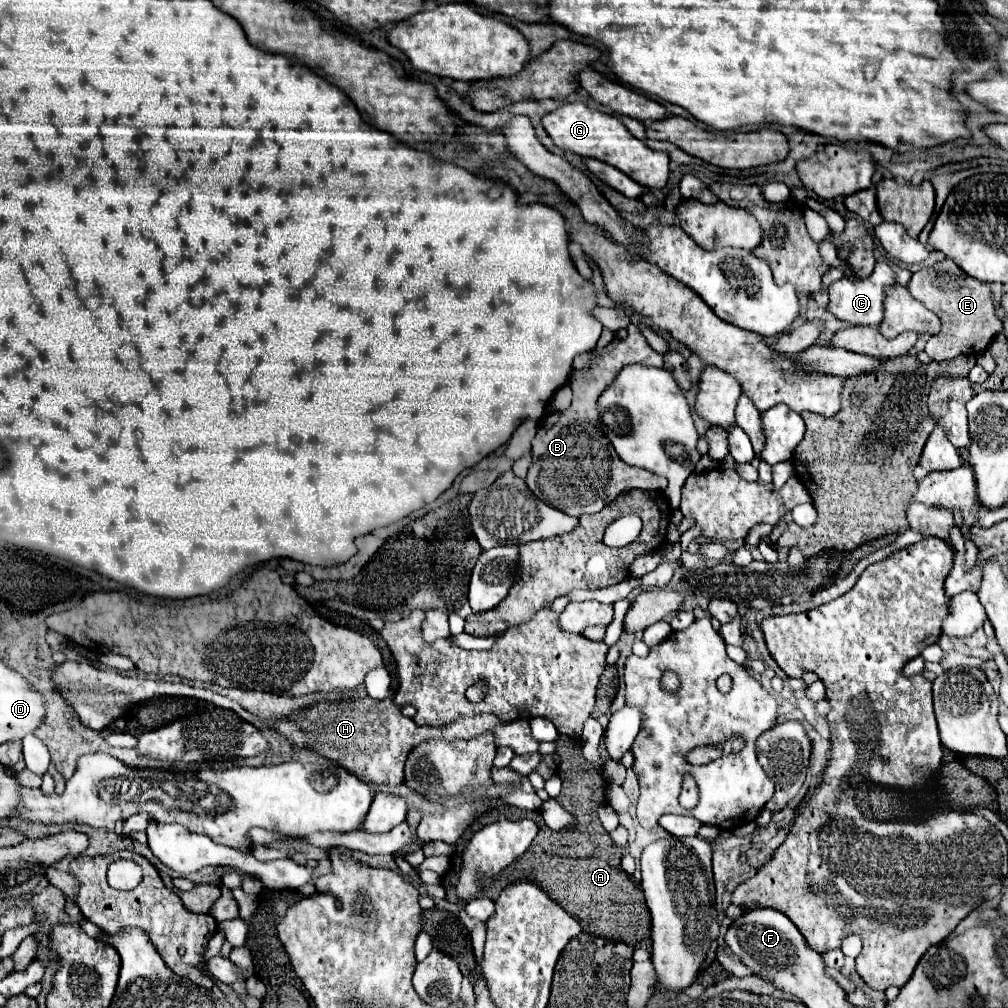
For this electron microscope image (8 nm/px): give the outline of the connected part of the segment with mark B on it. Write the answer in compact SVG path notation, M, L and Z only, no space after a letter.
M636 325L628 327L626 339L612 339L600 351L600 355L590 363L590 369L574 371L570 375L570 387L574 391L570 409L566 409L564 413L548 415L544 421L554 421L554 423L540 425L536 437L532 439L534 463L528 471L526 485L540 501L548 503L550 507L566 515L580 517L584 513L602 511L604 505L608 505L622 491L628 489L644 489L644 491L666 489L664 477L648 473L646 469L626 465L618 457L618 453L614 451L612 443L608 441L602 429L602 421L598 413L598 397L604 393L604 389L608 389L614 383L622 367L632 363L652 365L652 367L664 365L662 355L648 345L646 337L640 333Z

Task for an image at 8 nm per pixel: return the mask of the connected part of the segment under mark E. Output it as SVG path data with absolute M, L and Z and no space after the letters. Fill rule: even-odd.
M950 257L916 271L908 283L908 291L942 321L940 333L926 343L926 353L934 361L948 361L958 355L978 357L990 347L992 339L1004 331L1004 325L994 309L996 305L990 293L990 285L966 275Z

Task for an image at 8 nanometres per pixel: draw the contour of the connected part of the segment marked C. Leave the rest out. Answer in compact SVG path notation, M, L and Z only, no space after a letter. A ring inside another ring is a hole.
M886 261L876 263L874 273L866 279L842 279L842 281L834 281L828 287L828 295L830 295L830 303L828 303L828 311L832 315L836 315L842 321L848 321L850 325L874 325L878 327L882 323L884 317L884 299L886 299L886 287L896 285L894 279L894 271L890 269L890 265Z

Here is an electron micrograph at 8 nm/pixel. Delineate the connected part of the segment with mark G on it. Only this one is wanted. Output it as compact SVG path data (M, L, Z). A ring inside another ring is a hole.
M564 103L556 111L544 115L542 125L544 125L546 133L550 135L550 139L554 141L554 145L558 145L560 149L572 151L580 157L592 157L592 159L604 161L604 163L620 169L622 173L626 173L628 177L632 177L634 181L638 181L644 187L662 189L668 181L668 173L670 173L668 171L668 153L652 151L650 147L646 147L614 115L606 115L598 109L590 109L584 103Z

